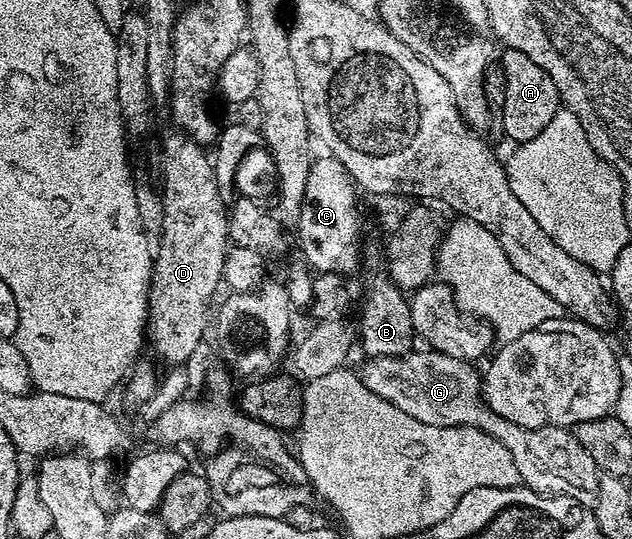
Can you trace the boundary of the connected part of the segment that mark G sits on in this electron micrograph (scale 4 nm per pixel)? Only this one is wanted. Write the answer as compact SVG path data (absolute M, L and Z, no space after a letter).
M415 349L401 359L376 357L365 362L360 374L370 391L408 413L408 417L437 427L475 427L496 437L512 453L522 483L537 495L567 495L583 505L593 504L598 496L599 469L592 457L588 457L584 445L576 441L573 430L556 426L525 427L500 417L486 404L482 396L482 375L471 360L433 349Z

